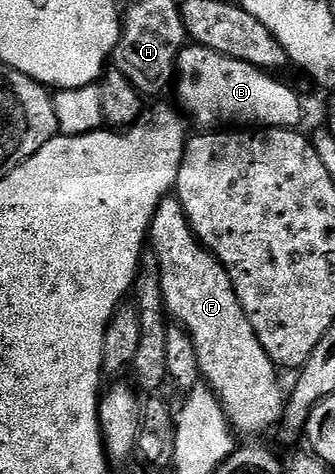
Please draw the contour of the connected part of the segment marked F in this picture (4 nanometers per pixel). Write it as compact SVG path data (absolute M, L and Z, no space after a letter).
M167 196L158 203L154 219L150 221L148 242L160 260L160 284L167 315L189 332L196 348L196 356L200 360L202 378L222 402L226 409L226 418L239 435L264 433L284 416L284 390L282 394L278 387L279 371L268 352L264 352L252 324L248 324L248 316L232 288L232 280L226 267L199 242L184 212L182 201L177 196Z

